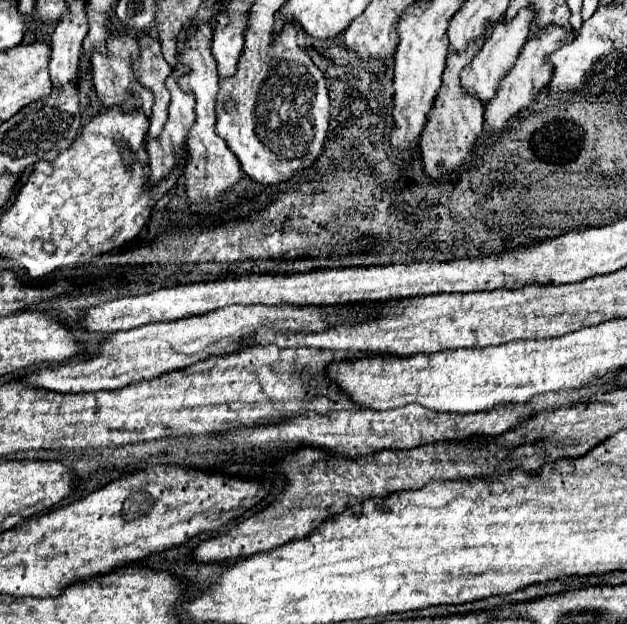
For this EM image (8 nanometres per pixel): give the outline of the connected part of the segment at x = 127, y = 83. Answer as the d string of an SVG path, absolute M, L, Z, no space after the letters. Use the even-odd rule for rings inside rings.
M115 27L113 29L113 37L109 37L109 53L101 55L101 53L93 53L91 55L91 65L93 65L93 83L97 89L97 95L101 99L101 103L105 107L113 107L113 105L121 105L123 109L133 109L135 105L141 107L147 115L151 111L153 105L153 93L143 87L133 71L133 57L137 55L137 39L133 33L125 33L123 29ZM135 93L139 93L139 97L135 97Z

